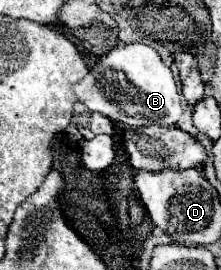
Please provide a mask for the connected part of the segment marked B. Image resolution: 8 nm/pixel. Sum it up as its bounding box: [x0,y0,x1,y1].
[74,43,182,127]

